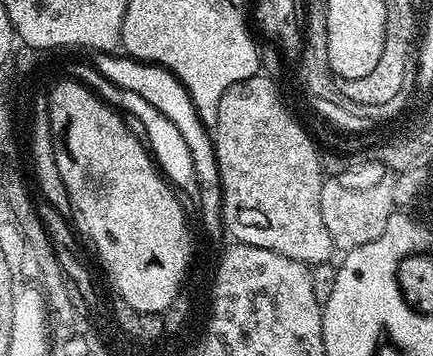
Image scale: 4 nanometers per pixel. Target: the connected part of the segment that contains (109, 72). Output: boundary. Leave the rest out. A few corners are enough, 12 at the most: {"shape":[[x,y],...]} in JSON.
{"shape":[[125,54],[96,71],[160,110],[187,146],[202,134],[192,98],[174,73]]}

